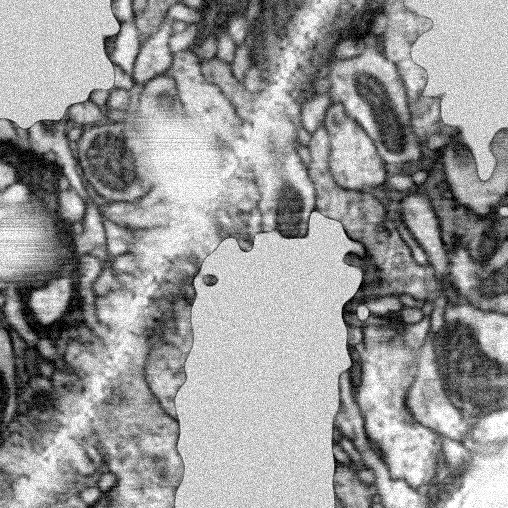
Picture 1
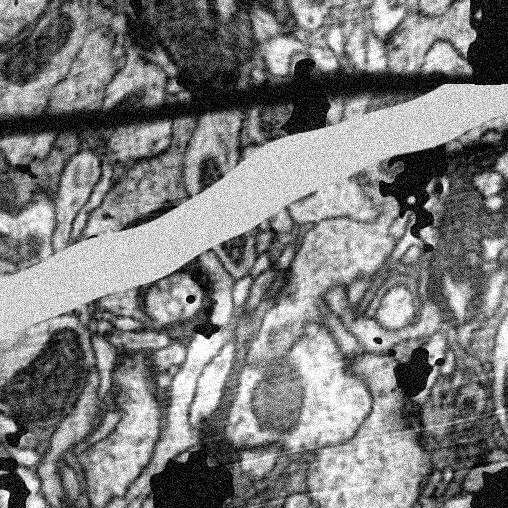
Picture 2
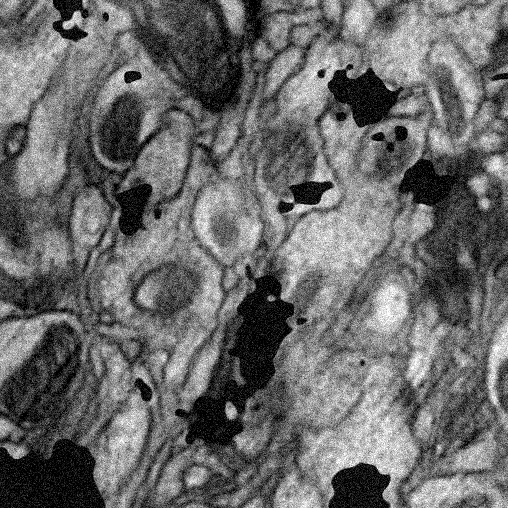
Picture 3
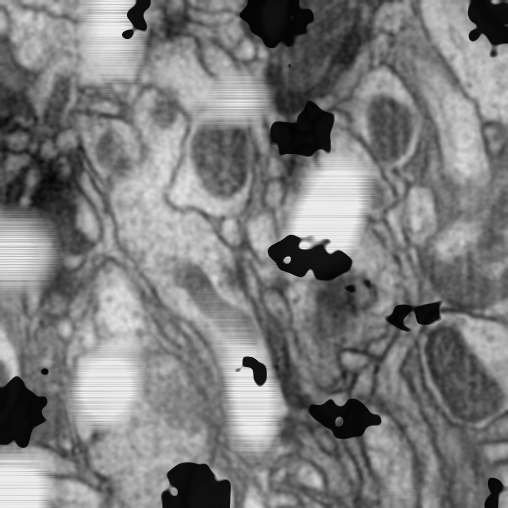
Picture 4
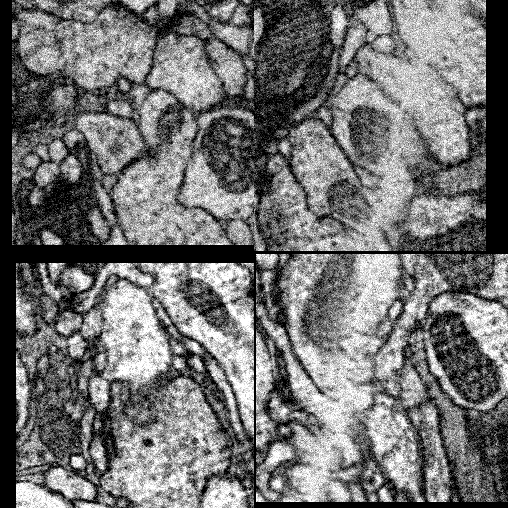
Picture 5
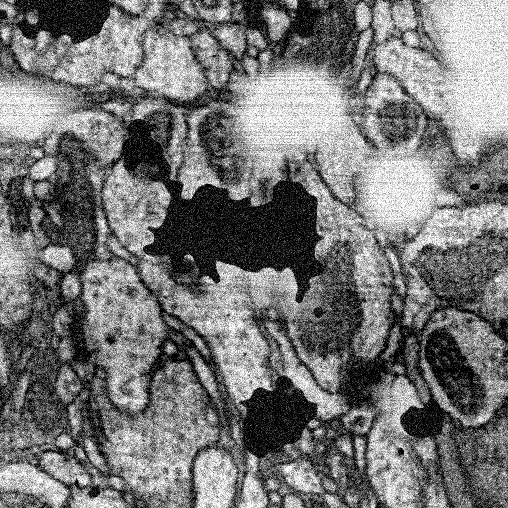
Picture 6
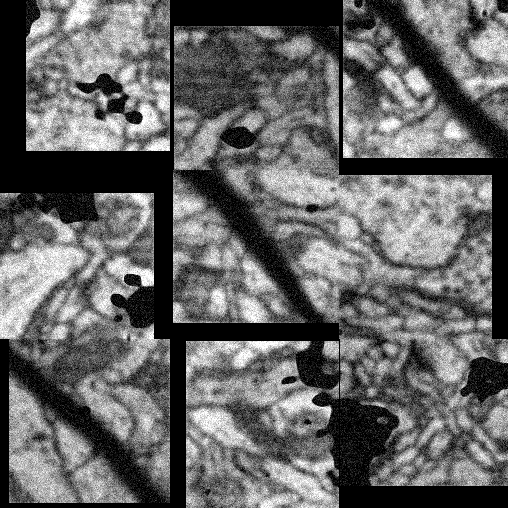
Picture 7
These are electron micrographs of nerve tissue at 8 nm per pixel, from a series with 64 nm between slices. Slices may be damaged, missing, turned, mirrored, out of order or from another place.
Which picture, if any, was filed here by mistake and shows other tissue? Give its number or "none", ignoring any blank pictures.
7

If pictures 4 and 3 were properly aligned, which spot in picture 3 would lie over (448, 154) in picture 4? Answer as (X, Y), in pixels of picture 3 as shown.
(59, 154)

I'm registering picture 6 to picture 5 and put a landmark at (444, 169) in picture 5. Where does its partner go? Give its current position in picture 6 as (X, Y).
(464, 184)

